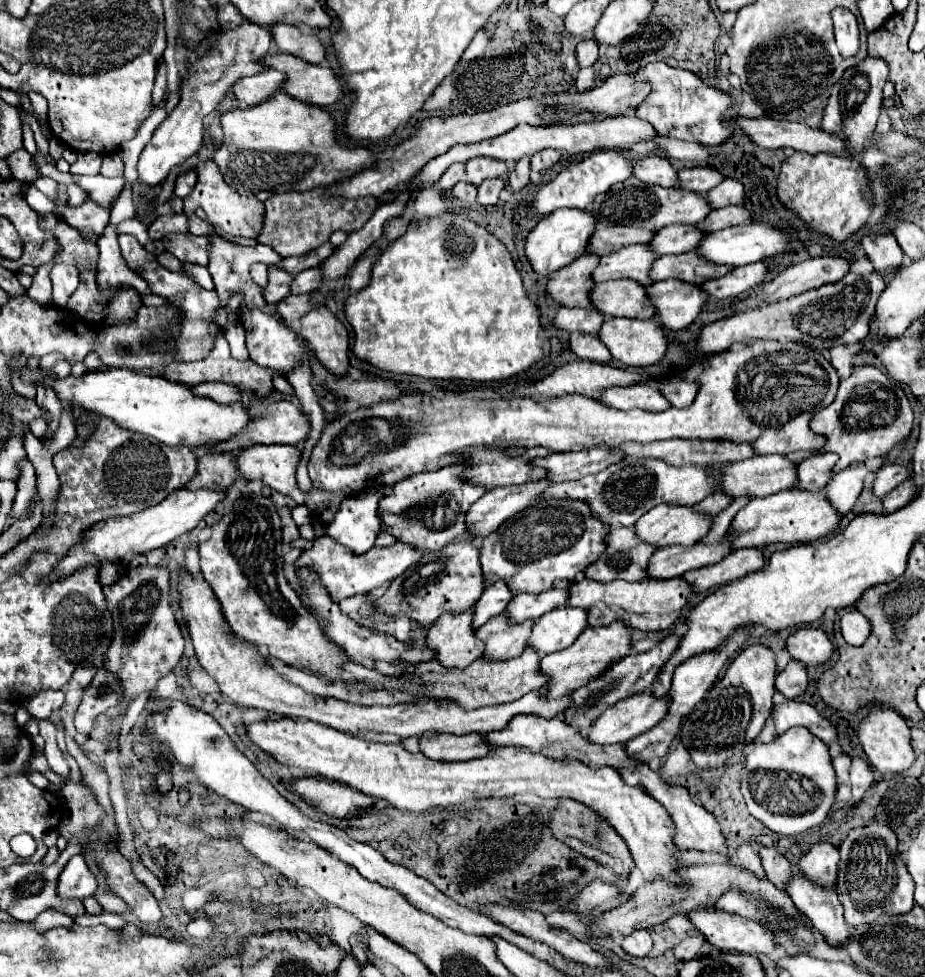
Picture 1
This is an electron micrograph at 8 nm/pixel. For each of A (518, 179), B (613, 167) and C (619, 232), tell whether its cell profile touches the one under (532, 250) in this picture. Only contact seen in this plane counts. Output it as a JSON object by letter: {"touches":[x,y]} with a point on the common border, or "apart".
{"A":"apart","B":{"touches":[565,207]},"C":{"touches":[590,238]}}

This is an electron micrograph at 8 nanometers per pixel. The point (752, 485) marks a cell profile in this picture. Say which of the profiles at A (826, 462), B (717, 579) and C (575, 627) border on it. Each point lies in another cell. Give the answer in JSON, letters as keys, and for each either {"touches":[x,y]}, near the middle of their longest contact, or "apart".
{"A":{"touches":[797,475]},"B":"apart","C":"apart"}

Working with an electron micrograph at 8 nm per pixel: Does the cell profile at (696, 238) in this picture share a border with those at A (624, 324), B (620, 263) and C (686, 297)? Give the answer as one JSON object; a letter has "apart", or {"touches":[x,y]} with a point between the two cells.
{"A":"apart","B":{"touches":[653,249]},"C":"apart"}

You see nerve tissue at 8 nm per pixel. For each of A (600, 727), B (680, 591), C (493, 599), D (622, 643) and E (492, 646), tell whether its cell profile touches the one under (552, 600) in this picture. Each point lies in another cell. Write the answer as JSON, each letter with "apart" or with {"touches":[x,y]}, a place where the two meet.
{"A":"apart","B":{"touches":[569,595]},"C":{"touches":[509,602]},"D":"apart","E":{"touches":[517,621]}}

